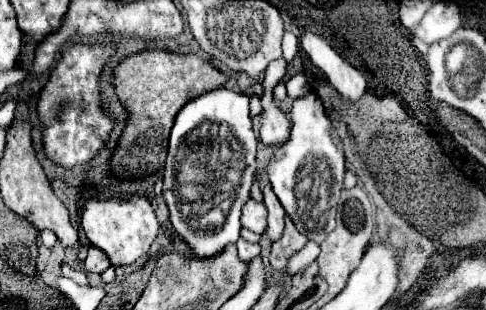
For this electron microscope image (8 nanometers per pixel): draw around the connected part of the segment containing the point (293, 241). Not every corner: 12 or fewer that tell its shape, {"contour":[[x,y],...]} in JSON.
{"contour":[[285,216],[283,236],[271,246],[271,268],[283,270],[287,258],[307,244]]}

